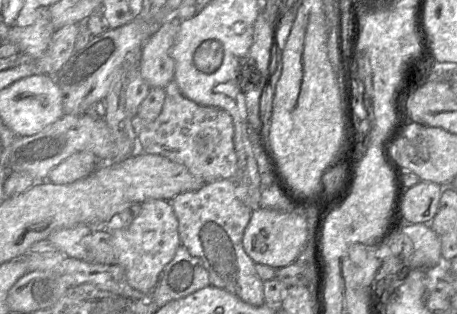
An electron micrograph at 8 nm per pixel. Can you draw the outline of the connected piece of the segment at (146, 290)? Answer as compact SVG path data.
M150 199L141 204L141 211L126 228L110 226L116 264L125 272L128 284L144 294L151 294L164 267L174 258L181 245L178 219L170 201Z

